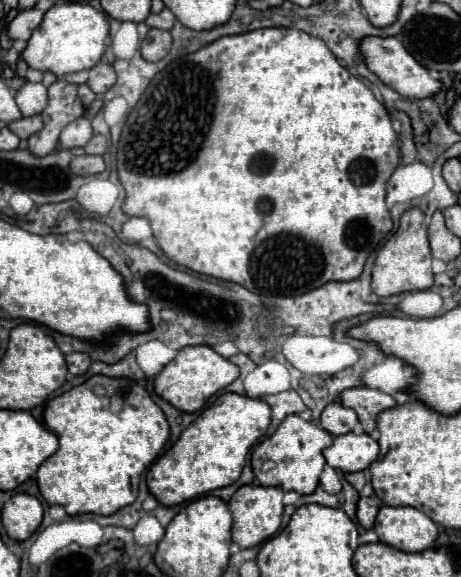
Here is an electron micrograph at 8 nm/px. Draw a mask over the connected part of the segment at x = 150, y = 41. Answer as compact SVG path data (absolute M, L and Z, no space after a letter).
M150 29L142 41L142 57L146 61L160 61L172 47L172 35L164 29Z

